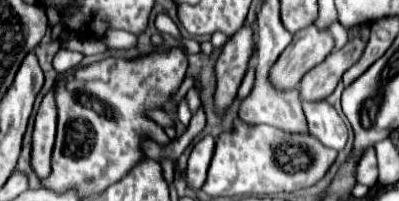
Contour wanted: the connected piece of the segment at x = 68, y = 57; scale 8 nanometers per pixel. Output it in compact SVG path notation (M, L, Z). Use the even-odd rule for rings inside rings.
M59 50L53 58L53 68L61 74L61 72L67 72L75 66L79 66L83 60L83 54L81 52L73 52L73 50Z

